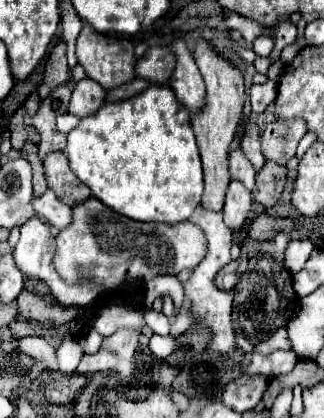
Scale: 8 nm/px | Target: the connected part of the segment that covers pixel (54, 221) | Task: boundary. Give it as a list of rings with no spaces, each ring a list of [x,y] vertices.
[[[50,189],[42,197],[34,197],[32,203],[34,203],[34,209],[38,211],[38,215],[44,217],[46,221],[50,221],[50,225],[64,229],[72,223],[72,209],[66,207],[64,203],[60,203]]]

